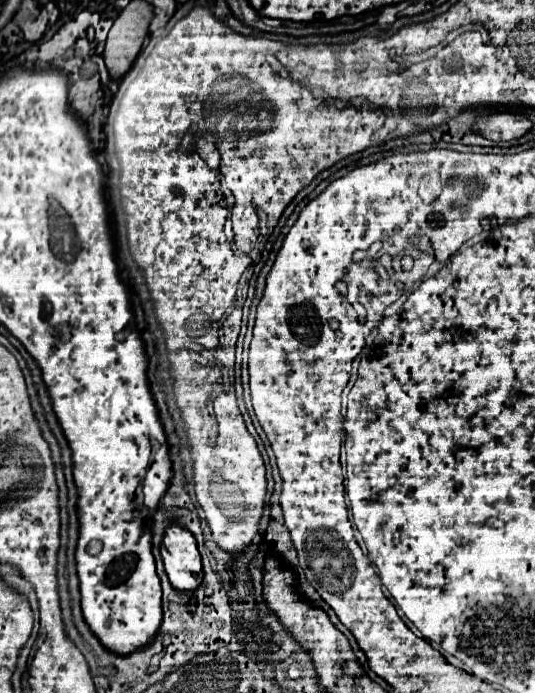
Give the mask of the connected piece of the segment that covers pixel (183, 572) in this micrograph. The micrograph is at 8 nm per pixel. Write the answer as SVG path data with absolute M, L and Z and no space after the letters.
M180 524L166 528L160 554L166 566L166 574L174 588L188 592L202 584L202 560L196 548L196 538Z

